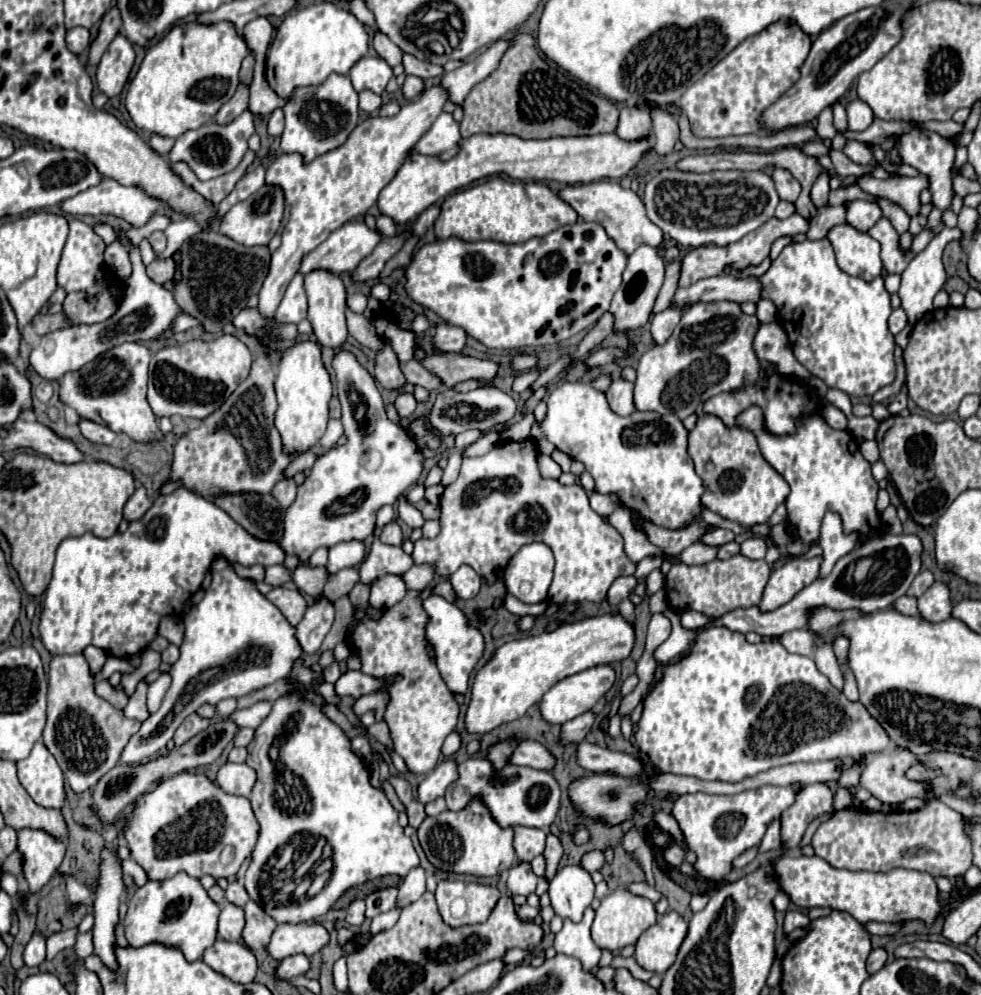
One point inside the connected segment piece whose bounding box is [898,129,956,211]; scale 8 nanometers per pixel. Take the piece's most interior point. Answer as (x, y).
(932, 154)

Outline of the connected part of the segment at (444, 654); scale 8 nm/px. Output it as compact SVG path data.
M430 595L428 599L422 601L422 607L428 615L426 639L435 650L437 667L444 683L452 693L466 693L470 671L474 669L474 665L478 663L484 651L482 633L478 631L478 627L470 625L466 615L454 603L446 601L444 597Z

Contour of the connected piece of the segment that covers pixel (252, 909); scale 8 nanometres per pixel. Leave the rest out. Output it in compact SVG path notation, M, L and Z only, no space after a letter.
M248 901L244 907L244 915L246 915L246 927L242 931L242 939L244 943L256 951L256 949L264 949L270 943L270 935L276 929L276 921L266 915L262 911L262 907L258 907L254 901Z

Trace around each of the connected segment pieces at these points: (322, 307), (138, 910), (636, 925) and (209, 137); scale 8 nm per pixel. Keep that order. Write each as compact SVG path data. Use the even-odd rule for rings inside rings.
M314 271L314 273L308 273L304 277L304 289L306 289L306 295L308 295L308 321L312 323L312 329L314 329L314 335L318 339L318 343L322 347L328 347L328 349L342 349L346 337L348 337L348 331L346 331L346 317L344 317L344 311L346 311L346 289L344 289L344 283L338 275L332 275L330 271Z
M178 873L172 879L148 881L144 887L136 889L128 901L124 935L130 947L144 947L148 943L170 945L180 949L182 955L192 963L200 959L202 953L216 941L218 915L218 905L208 897L200 881L188 873Z
M618 889L618 891L612 891L608 897L604 897L600 907L596 909L596 919L592 925L592 939L596 941L600 949L620 951L626 945L634 945L638 937L654 923L656 923L656 909L652 901L638 897L630 893L628 889Z
M244 111L240 117L236 117L232 123L228 123L224 127L216 125L216 123L202 125L198 129L186 131L184 135L180 135L176 139L176 145L170 151L170 161L186 161L198 179L220 177L238 167L244 153L248 151L246 141L252 133L254 133L254 117L250 111Z

